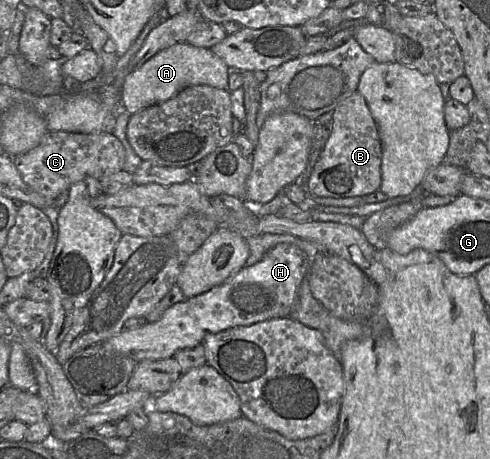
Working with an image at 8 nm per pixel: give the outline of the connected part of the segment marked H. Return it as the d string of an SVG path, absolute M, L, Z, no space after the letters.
M279 243L267 251L259 262L244 266L223 284L173 305L158 321L147 322L134 330L124 329L103 343L137 363L173 357L182 349L202 344L208 334L288 317L296 305L301 283L308 273L309 262L305 253L296 245Z

